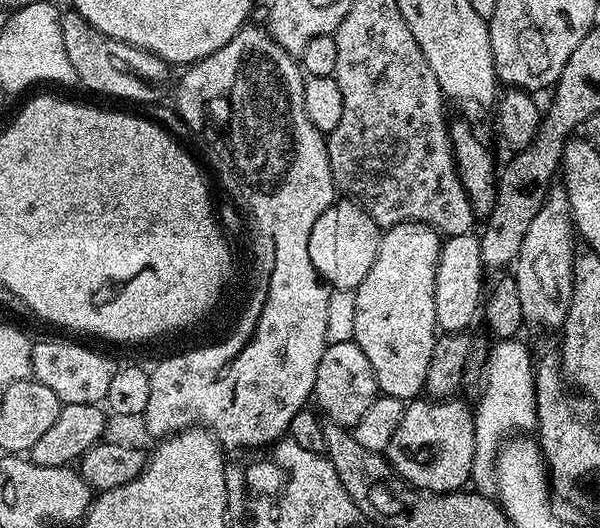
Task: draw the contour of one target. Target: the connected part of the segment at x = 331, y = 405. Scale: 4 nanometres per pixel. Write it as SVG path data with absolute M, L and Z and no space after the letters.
M355 340L342 344L328 344L322 352L322 360L318 360L318 376L314 376L312 389L315 409L327 421L349 428L356 426L358 420L366 416L370 404L374 404L379 394L374 368L370 368L366 352L362 352Z

